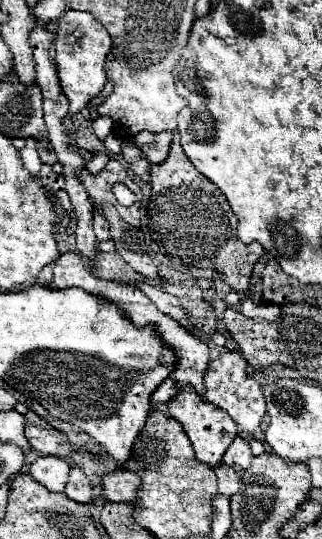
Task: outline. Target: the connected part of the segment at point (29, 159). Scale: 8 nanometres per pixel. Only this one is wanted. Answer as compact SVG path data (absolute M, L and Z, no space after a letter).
M26 138L26 146L20 150L22 164L24 164L24 168L26 168L32 176L38 176L40 166L42 166L40 156L38 156L38 152L36 152L36 144L38 144L38 142L36 142L34 138Z

